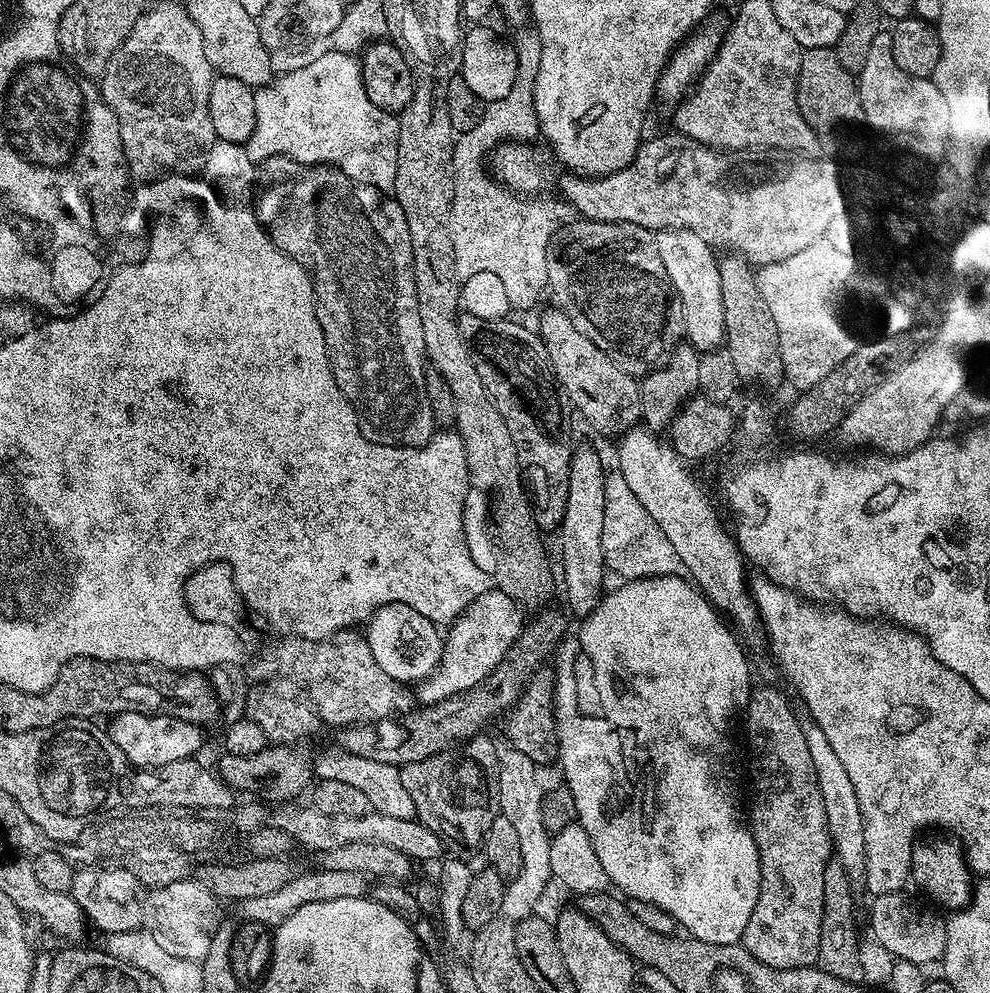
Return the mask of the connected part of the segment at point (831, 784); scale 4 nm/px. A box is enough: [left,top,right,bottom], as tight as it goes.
[801,718,866,878]

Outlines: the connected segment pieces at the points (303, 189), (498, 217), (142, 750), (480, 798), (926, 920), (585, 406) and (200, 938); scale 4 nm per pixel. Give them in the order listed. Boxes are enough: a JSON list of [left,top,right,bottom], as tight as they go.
[[254,156,437,446],[452,26,556,309],[106,712,204,768],[400,734,500,849],[868,891,948,966],[538,306,638,436],[146,879,221,962]]

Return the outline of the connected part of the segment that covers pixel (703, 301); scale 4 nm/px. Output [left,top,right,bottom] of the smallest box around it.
[655,228,725,352]

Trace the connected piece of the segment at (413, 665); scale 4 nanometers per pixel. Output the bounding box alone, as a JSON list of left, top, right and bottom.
[366,604,444,686]

